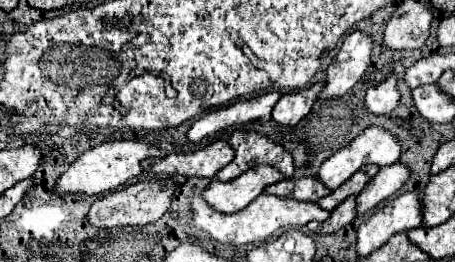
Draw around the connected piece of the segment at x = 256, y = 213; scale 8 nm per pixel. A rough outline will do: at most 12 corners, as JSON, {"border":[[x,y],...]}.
{"border":[[261,194],[235,214],[193,198],[193,220],[217,242],[259,244],[331,212]]}

